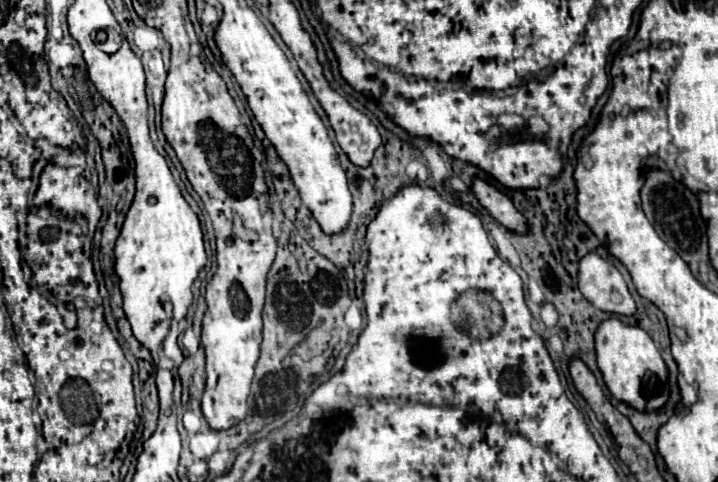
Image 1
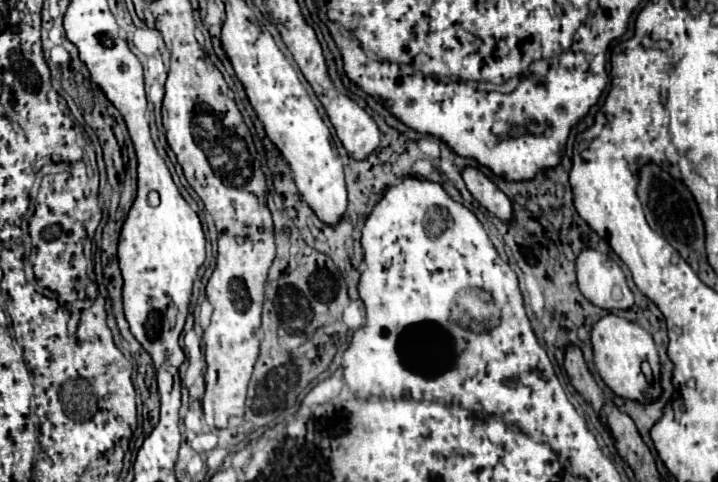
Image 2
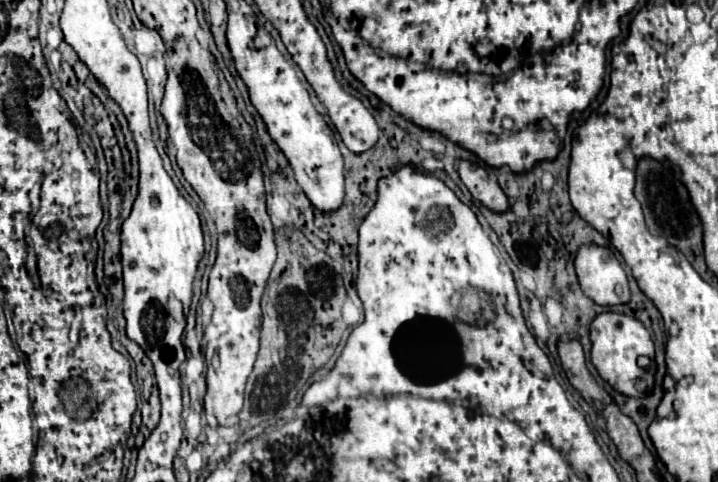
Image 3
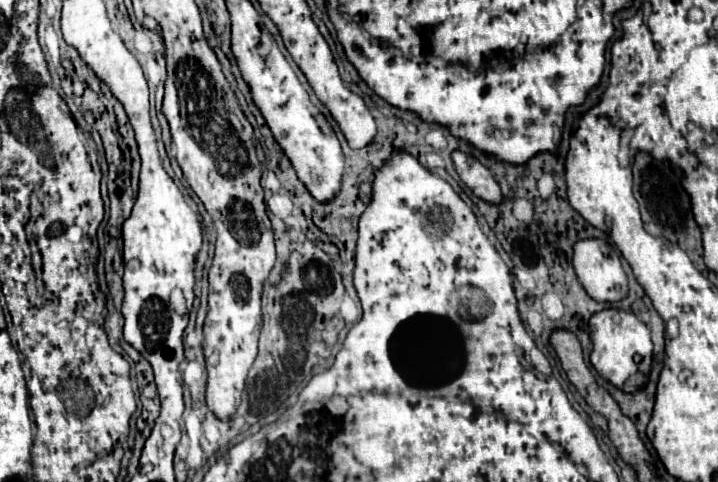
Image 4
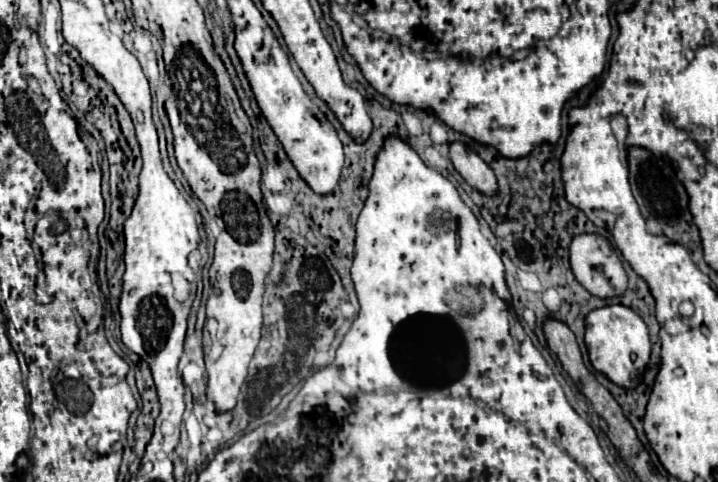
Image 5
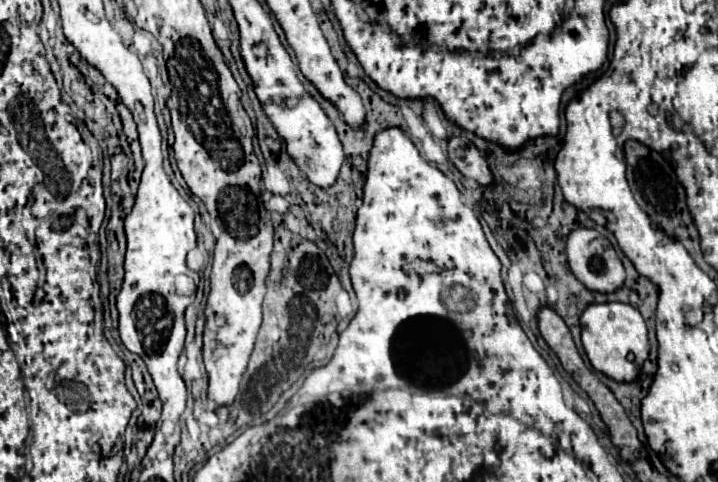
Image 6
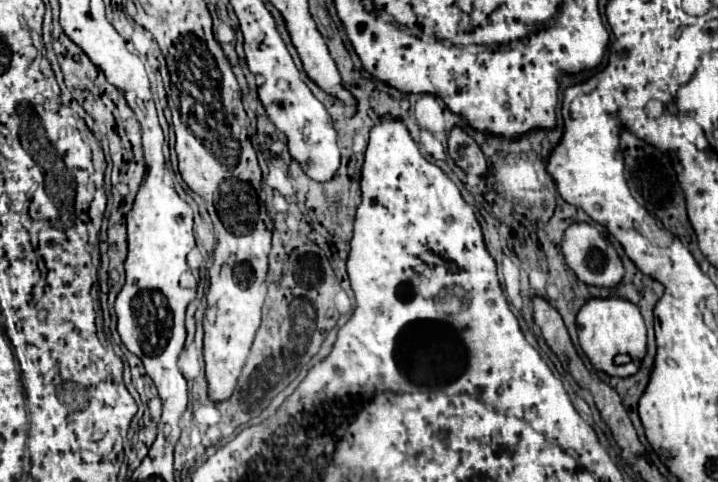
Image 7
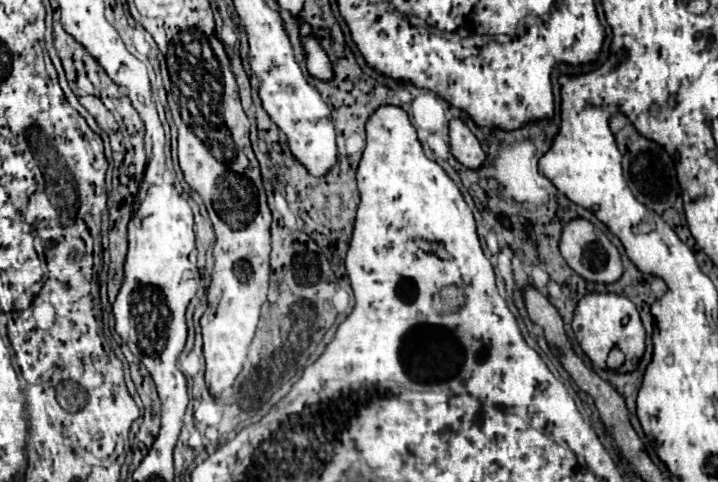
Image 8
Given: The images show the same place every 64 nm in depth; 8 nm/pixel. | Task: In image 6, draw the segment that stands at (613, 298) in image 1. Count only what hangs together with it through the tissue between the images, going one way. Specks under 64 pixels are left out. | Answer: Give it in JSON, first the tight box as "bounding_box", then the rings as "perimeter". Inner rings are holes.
{"bounding_box":[566,228,626,294],"perimeter":[[[590,228],[572,230],[570,236],[568,236],[568,242],[566,242],[566,254],[568,254],[568,264],[570,264],[572,274],[588,290],[602,292],[602,294],[612,294],[624,284],[624,278],[626,278],[624,266],[622,266],[618,254],[616,254],[616,250],[610,244],[606,244],[606,240],[602,238],[600,232],[590,230]]]}

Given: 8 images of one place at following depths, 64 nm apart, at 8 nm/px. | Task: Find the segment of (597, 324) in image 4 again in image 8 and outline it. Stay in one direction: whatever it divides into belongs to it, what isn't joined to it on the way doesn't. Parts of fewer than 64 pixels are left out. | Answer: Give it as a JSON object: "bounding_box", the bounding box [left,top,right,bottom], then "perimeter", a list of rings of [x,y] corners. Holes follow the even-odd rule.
{"bounding_box":[572,294,646,374],"perimeter":[[[588,294],[588,296],[584,296],[576,306],[572,328],[576,332],[576,340],[578,340],[580,348],[584,350],[584,354],[592,360],[592,364],[596,368],[606,370],[606,358],[608,358],[610,350],[620,348],[626,354],[626,362],[616,372],[626,374],[626,372],[636,370],[636,366],[644,354],[646,332],[644,332],[638,308],[626,296],[622,296],[622,294]]]}

